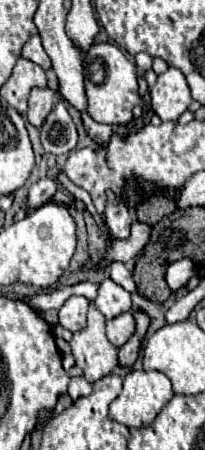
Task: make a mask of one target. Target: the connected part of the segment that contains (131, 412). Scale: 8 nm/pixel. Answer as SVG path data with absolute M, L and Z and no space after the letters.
M132 370L124 378L122 394L110 404L110 420L128 428L150 426L172 396L172 382L166 374Z

